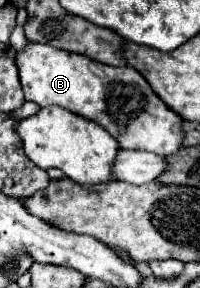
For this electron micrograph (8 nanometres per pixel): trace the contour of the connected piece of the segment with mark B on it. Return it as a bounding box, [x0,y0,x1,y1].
[16,43,184,157]

